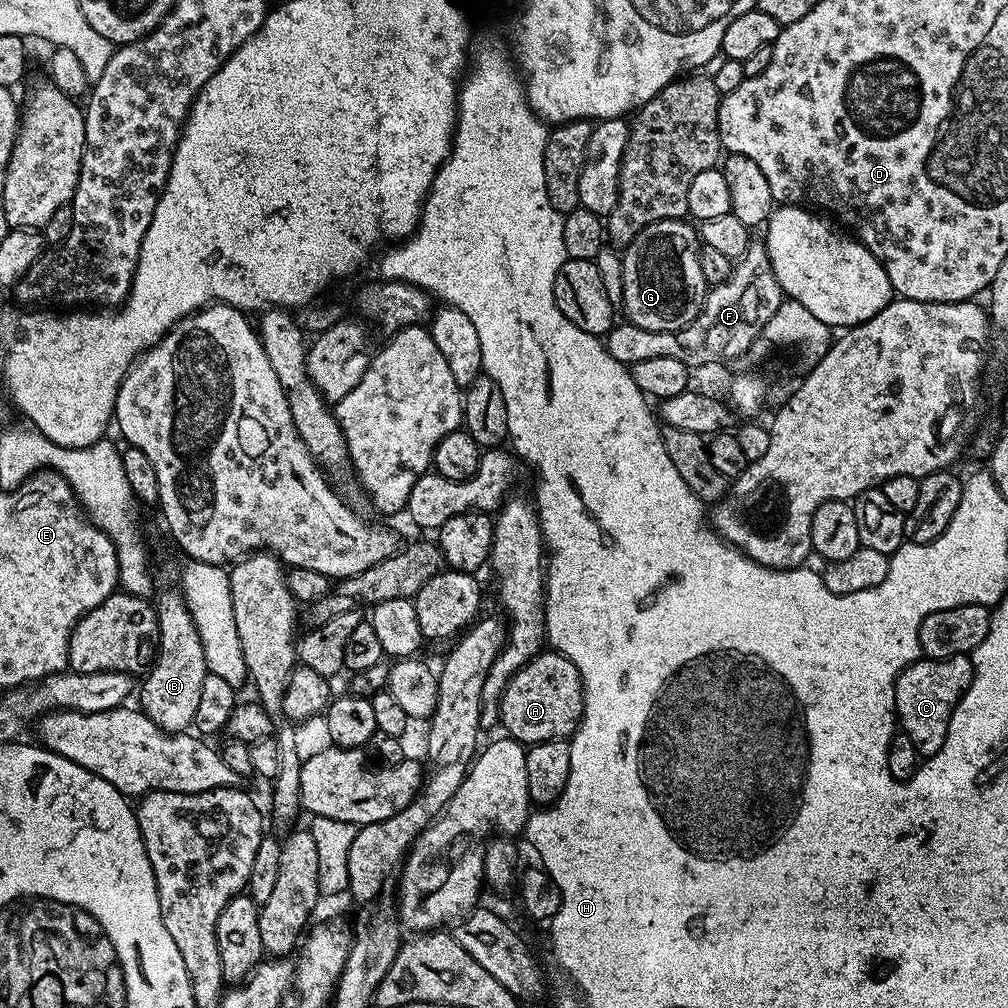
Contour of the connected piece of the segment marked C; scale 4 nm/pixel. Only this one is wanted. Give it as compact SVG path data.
M951 656L945 660L929 660L921 658L915 660L909 668L904 669L896 679L896 719L899 727L902 729L903 735L910 738L910 742L914 742L914 746L922 754L931 754L942 750L942 746L948 737L948 727L950 726L950 718L954 714L954 710L960 704L962 697L972 687L972 657Z

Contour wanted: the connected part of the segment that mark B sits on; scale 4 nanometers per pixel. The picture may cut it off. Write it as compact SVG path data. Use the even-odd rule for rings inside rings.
M172 590L172 592L164 592L157 600L154 600L154 607L156 609L156 617L158 618L158 630L160 631L160 642L158 645L158 655L151 668L147 669L146 675L143 677L144 685L139 685L138 696L140 692L139 707L151 718L155 724L164 732L188 732L196 723L196 715L198 714L198 702L202 695L202 678L208 676L208 667L206 666L206 656L202 654L202 640L198 638L198 630L194 626L194 618L190 614L190 610L186 606L184 596L179 590Z

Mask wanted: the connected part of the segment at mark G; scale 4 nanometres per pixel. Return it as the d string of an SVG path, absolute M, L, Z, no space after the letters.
M683 219L659 220L646 226L623 249L622 282L627 323L642 330L677 332L686 327L704 306L710 282L702 274L698 232Z

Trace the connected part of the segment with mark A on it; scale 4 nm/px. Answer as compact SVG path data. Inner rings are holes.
M545 650L536 656L526 666L514 674L514 678L506 686L506 690L500 695L500 719L499 723L509 737L520 741L525 746L541 744L547 740L562 740L571 737L580 719L584 716L584 683L580 681L580 671L565 656L555 650Z

